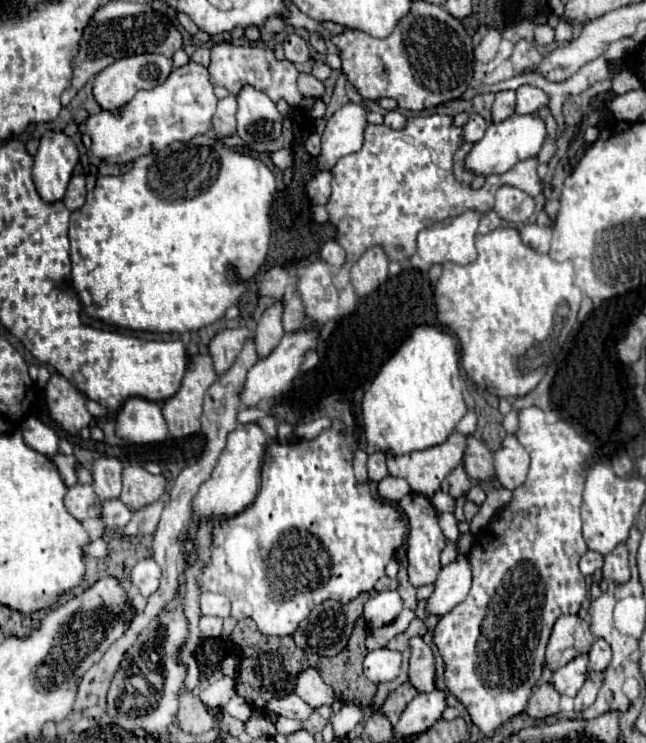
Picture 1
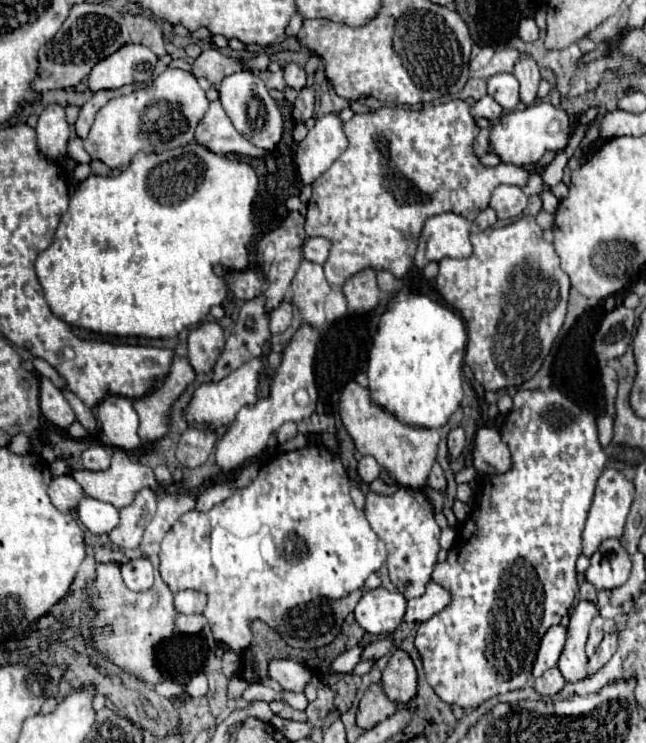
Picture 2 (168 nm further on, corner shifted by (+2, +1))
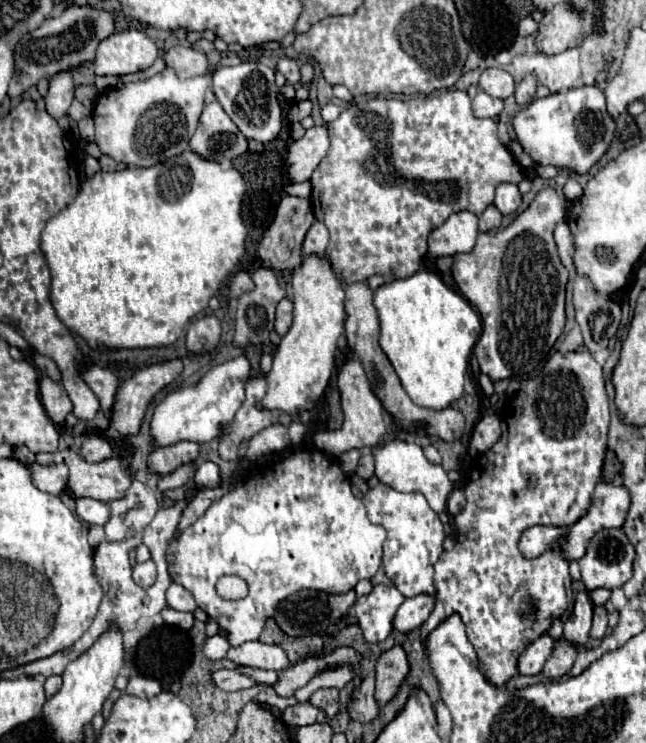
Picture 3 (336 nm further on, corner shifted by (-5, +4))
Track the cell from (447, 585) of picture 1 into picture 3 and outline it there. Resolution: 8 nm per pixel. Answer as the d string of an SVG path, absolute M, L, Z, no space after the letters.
M425 594L407 598L395 612L393 630L397 630L397 632L411 632L415 628L421 628L421 624L431 614L433 606L435 606L435 600L431 596L425 596Z

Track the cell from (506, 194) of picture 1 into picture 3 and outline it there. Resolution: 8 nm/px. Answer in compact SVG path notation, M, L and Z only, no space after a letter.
M499 184L493 204L501 214L513 214L521 204L521 192L515 184Z

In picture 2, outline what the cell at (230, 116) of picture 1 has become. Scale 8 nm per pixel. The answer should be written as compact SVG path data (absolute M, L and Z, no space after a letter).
M216 99L210 103L210 109L206 111L204 119L198 123L196 137L200 145L208 147L210 151L216 153L240 153L240 155L250 155L250 157L260 157L264 159L268 155L266 149L258 149L252 143L248 143L234 127L232 121L228 119L222 103Z

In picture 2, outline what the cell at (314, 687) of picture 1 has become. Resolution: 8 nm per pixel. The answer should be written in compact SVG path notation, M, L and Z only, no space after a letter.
M278 659L276 663L270 663L268 667L270 679L274 679L284 691L292 691L292 693L304 693L306 685L312 679L312 673L290 659Z

